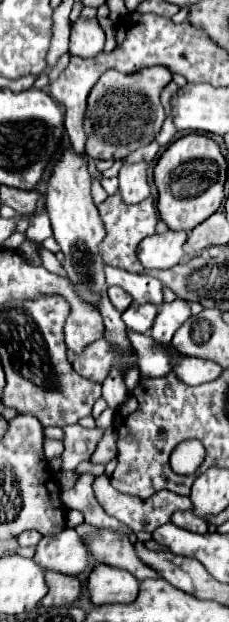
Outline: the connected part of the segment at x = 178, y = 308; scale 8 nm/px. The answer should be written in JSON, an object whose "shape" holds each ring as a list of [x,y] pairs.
{"shape":[[[175,298],[171,304],[163,304],[159,308],[159,314],[153,322],[153,328],[149,332],[149,336],[155,340],[155,342],[161,342],[161,344],[169,344],[175,330],[179,330],[179,326],[191,316],[191,310],[189,310],[189,302],[183,300],[183,298]]]}

